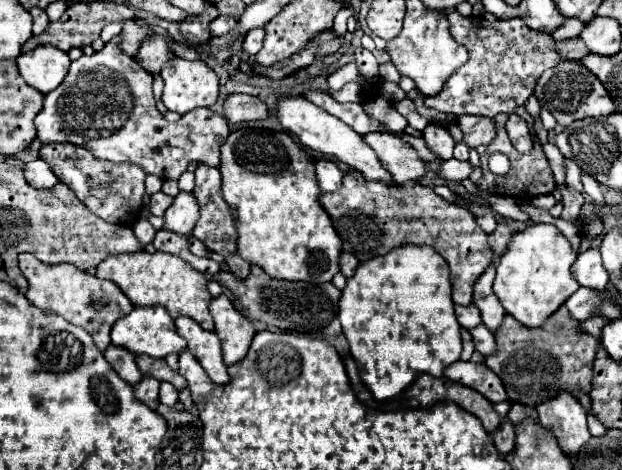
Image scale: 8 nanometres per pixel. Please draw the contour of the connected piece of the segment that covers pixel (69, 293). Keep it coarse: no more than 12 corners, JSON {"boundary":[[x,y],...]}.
{"boundary":[[22,253],[26,297],[102,353],[134,305],[112,281]]}

